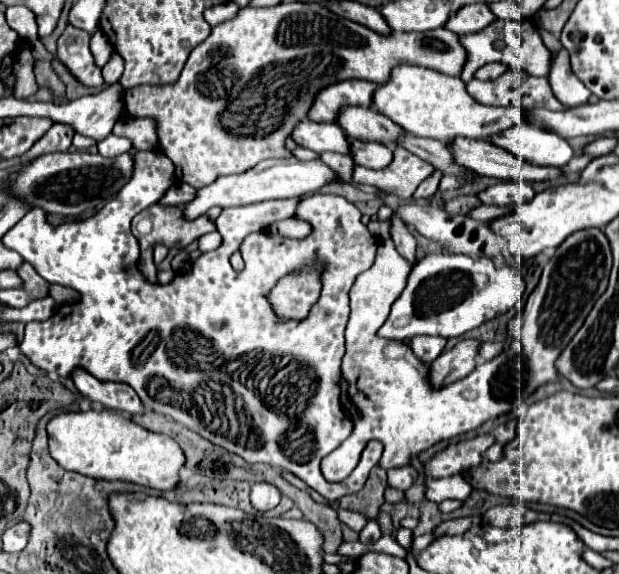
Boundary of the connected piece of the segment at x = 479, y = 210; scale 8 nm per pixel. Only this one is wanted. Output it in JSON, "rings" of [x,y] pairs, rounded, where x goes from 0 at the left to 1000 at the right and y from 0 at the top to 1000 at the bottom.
{"rings":[[[777,355],[777,359],[764,362],[754,376],[764,380],[764,383],[790,387],[790,380],[803,380],[806,373],[819,373],[819,366],[822,366],[822,362],[806,362],[806,359],[784,359],[784,355]]]}

